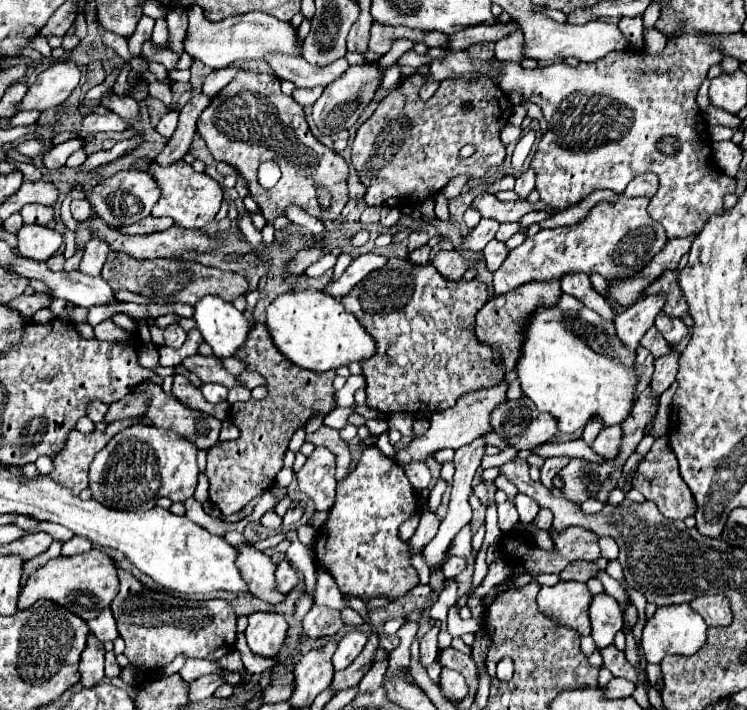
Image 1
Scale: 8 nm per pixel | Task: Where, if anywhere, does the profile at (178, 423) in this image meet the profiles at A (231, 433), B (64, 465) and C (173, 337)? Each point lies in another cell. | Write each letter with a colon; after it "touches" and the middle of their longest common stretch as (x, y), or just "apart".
A: touches (220, 430)
B: touches (148, 419)
C: apart

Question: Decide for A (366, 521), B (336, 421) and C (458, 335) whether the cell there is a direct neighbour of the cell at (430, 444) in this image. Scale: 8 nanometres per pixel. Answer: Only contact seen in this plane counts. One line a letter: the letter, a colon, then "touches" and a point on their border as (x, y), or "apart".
A: touches (397, 464)
B: apart
C: touches (465, 394)

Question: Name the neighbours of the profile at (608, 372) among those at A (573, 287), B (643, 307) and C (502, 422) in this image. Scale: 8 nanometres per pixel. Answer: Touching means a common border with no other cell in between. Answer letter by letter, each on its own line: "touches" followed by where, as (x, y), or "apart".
A: touches (592, 309)
B: touches (620, 340)
C: touches (543, 412)

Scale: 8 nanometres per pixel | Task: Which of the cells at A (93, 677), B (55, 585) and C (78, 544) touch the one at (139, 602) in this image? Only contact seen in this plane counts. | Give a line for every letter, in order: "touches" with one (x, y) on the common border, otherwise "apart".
A: apart
B: touches (118, 588)
C: apart

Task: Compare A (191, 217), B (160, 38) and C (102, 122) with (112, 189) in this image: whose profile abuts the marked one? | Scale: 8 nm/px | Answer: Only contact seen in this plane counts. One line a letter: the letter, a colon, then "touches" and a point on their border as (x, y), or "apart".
A: touches (155, 182)
B: apart
C: apart

